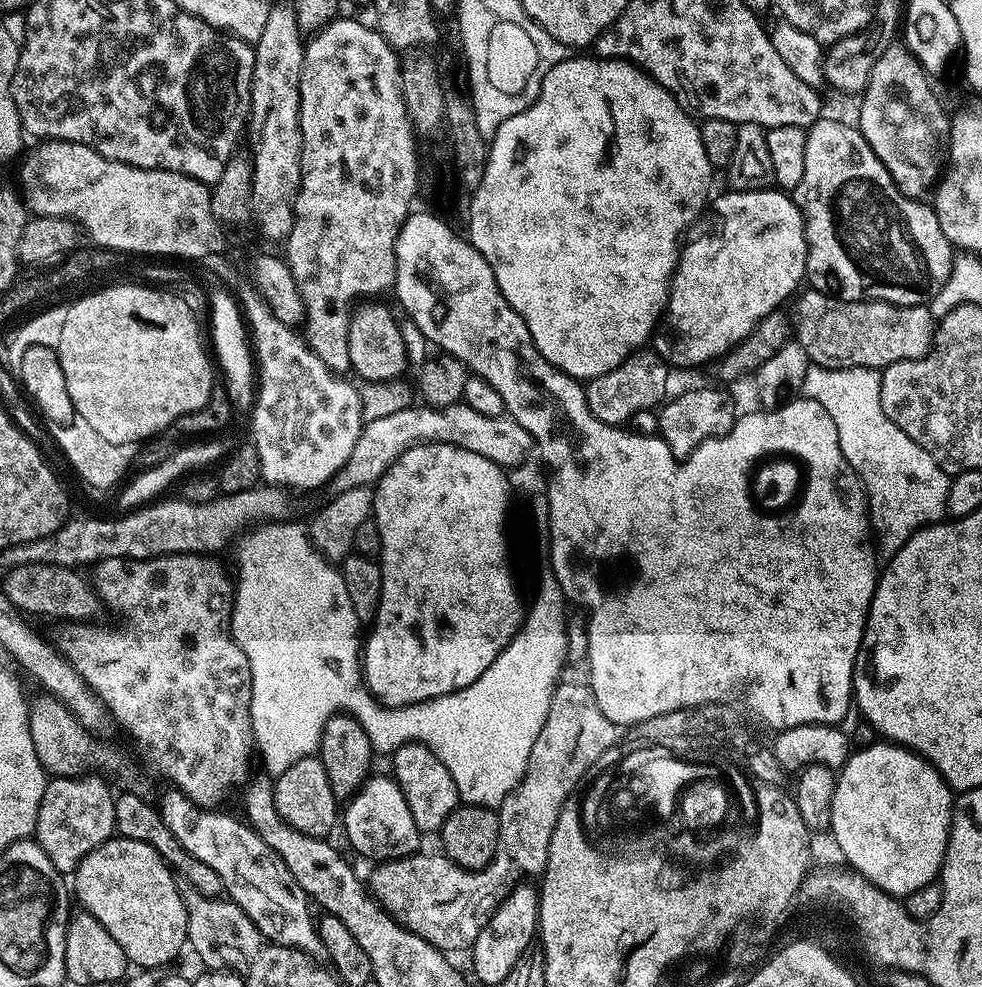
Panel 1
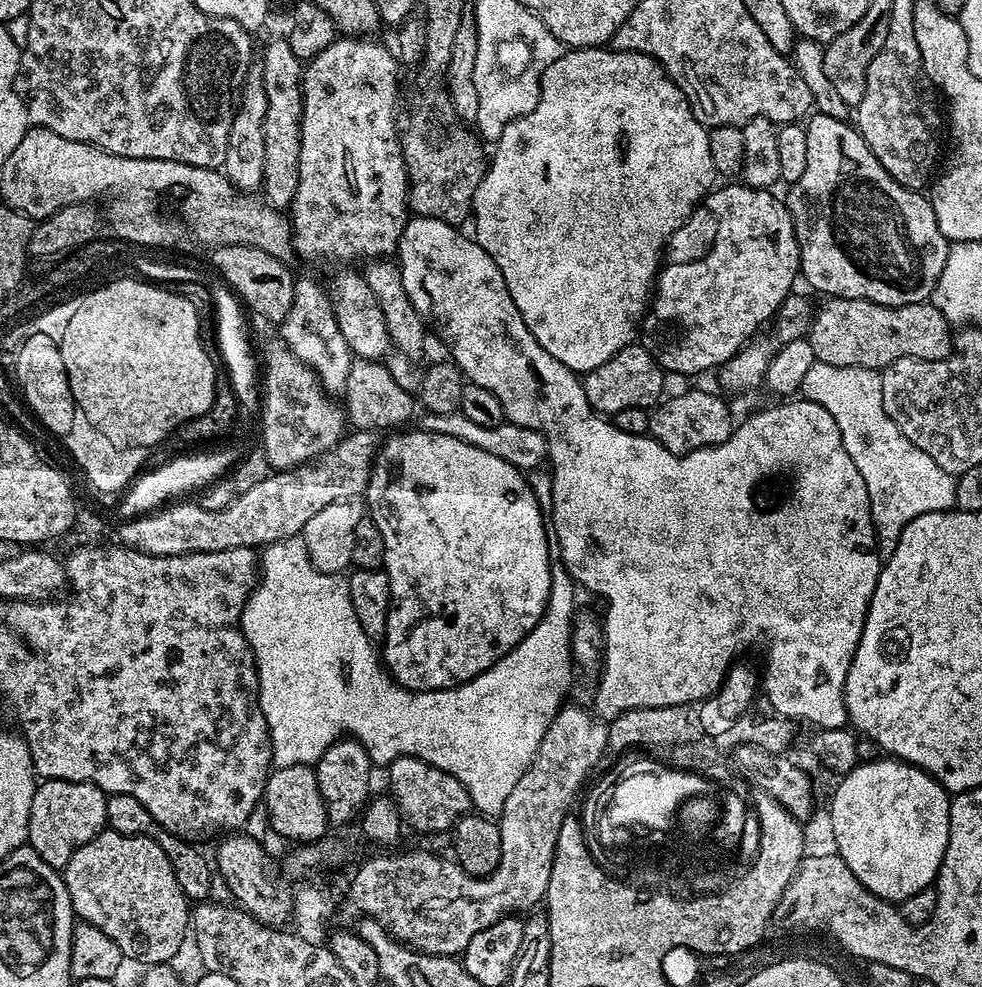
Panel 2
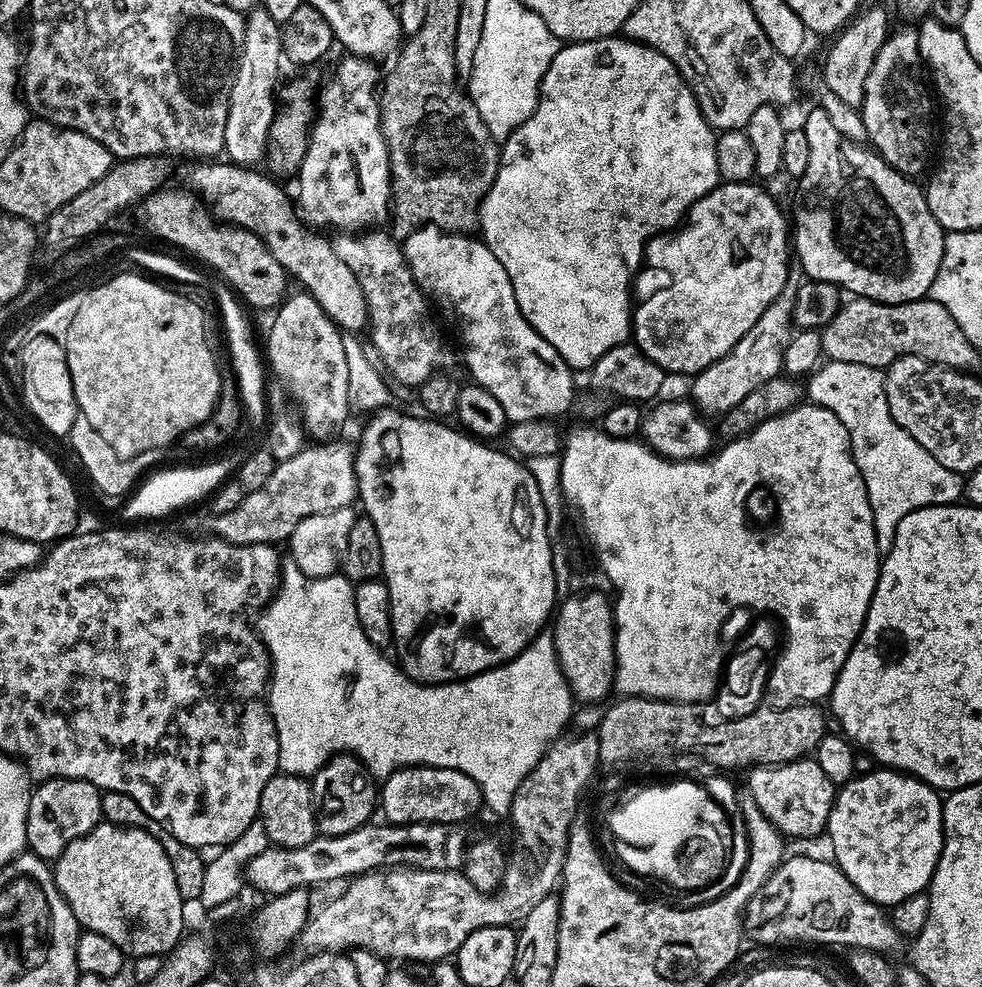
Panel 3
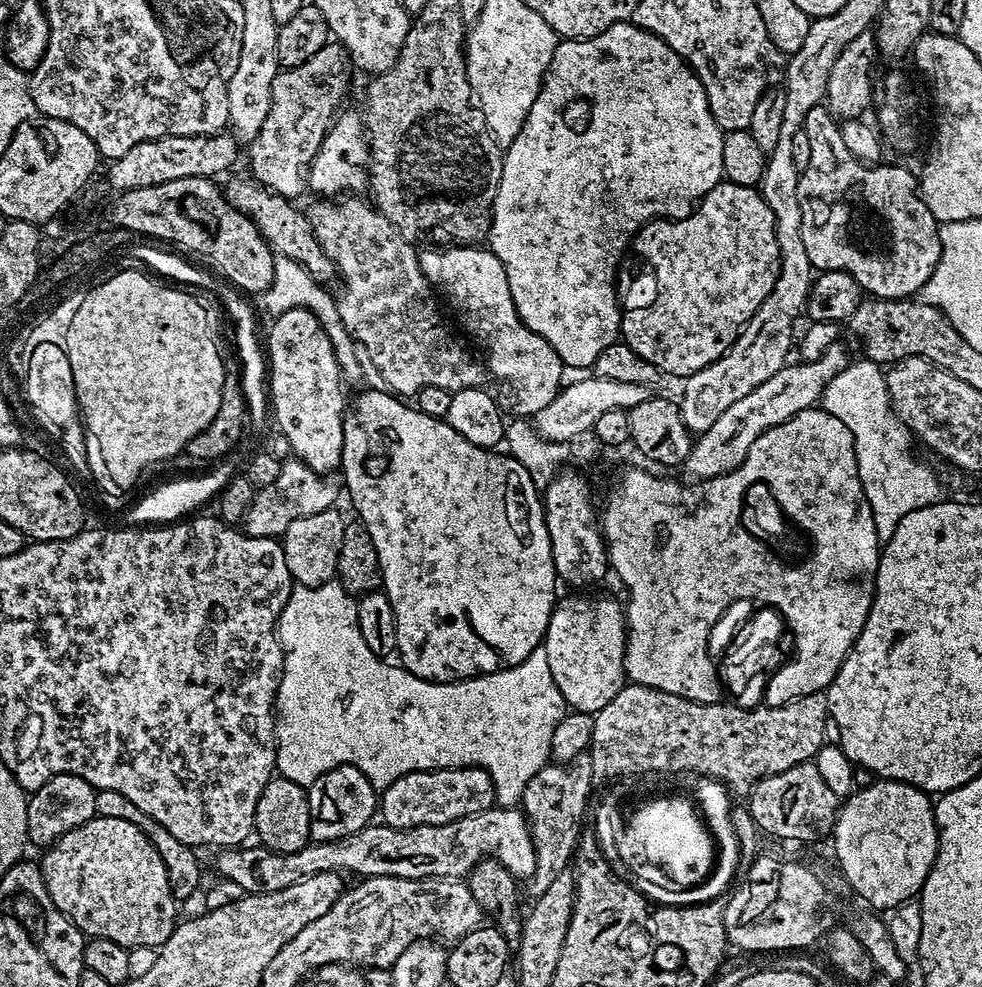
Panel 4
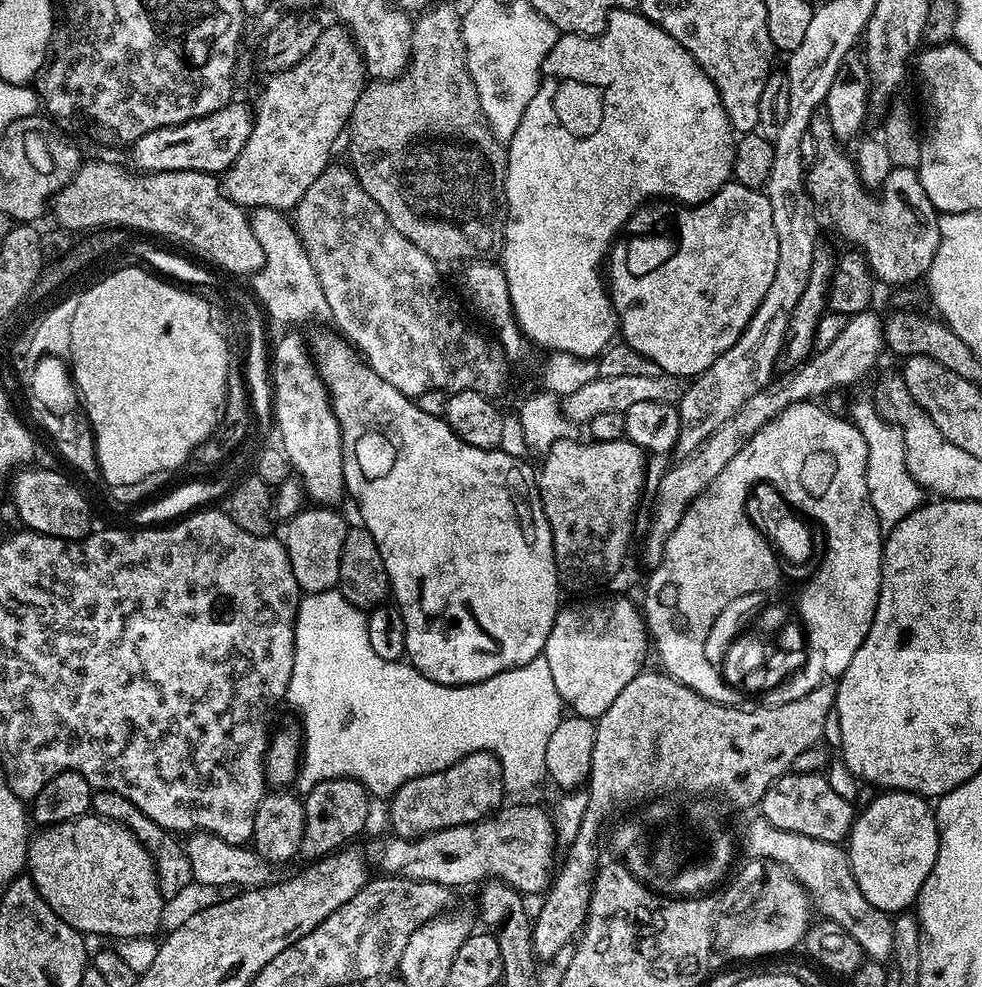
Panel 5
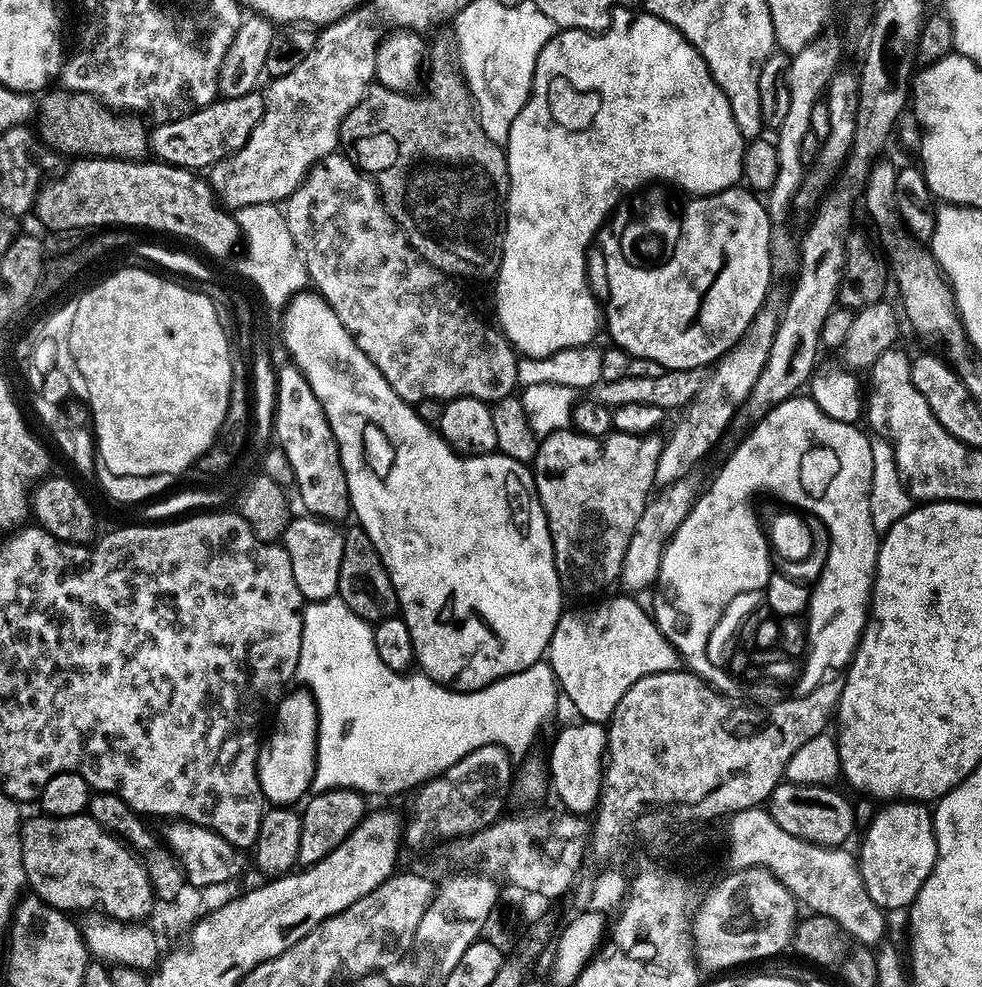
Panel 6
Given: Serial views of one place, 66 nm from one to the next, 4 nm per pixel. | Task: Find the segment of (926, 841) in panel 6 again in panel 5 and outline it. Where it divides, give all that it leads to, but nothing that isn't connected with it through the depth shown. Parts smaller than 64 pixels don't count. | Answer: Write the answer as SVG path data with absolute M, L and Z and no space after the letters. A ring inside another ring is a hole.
M884 790L853 819L846 851L858 890L878 910L899 914L915 905L936 861L939 845L936 814L928 800L915 792Z

